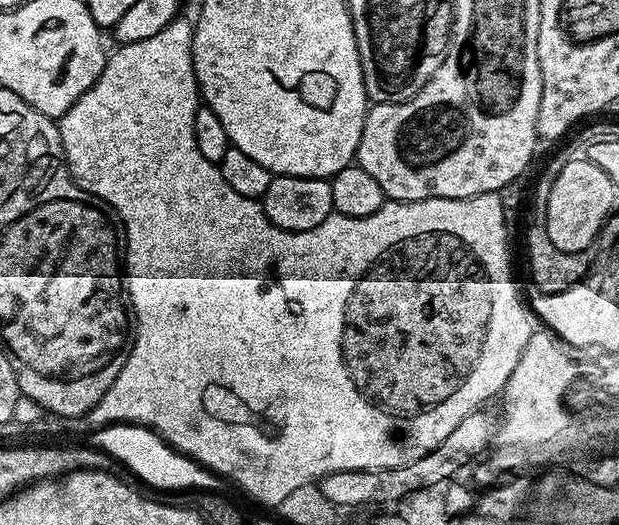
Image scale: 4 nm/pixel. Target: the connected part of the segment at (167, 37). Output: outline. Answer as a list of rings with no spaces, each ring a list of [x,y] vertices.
[[[178,16],[155,36],[139,40],[138,43],[118,45],[117,51],[114,54],[112,51],[106,57],[105,67],[99,80],[95,80],[95,84],[91,88],[87,88],[87,92],[83,92],[83,96],[79,96],[79,100],[75,100],[75,104],[71,104],[71,108],[59,119],[61,143],[65,149],[65,165],[68,166],[74,182],[87,192],[91,192],[97,200],[111,204],[111,208],[117,213],[120,225],[123,227],[123,274],[127,279],[127,302],[131,307],[132,317],[135,319],[135,330],[137,326],[137,335],[131,338],[129,355],[119,372],[119,376],[115,376],[115,384],[111,384],[111,388],[107,388],[107,392],[99,400],[99,404],[95,404],[95,408],[89,411],[88,421],[93,421],[93,426],[97,428],[112,423],[137,423],[139,426],[149,427],[150,430],[156,431],[174,450],[188,455],[218,475],[224,476],[226,474],[227,477],[234,478],[251,497],[266,502],[269,508],[275,508],[289,492],[295,491],[295,488],[299,488],[300,485],[320,480],[326,474],[334,474],[344,470],[386,470],[396,466],[405,466],[409,462],[427,456],[427,452],[439,448],[439,444],[443,444],[443,440],[447,440],[447,436],[451,436],[451,432],[455,432],[461,418],[484,407],[486,405],[484,402],[488,398],[495,397],[496,399],[502,393],[507,380],[515,374],[515,364],[519,364],[523,350],[527,347],[527,342],[535,331],[534,315],[526,303],[525,306],[521,303],[521,294],[517,291],[516,284],[513,283],[513,270],[509,267],[509,242],[511,242],[511,238],[510,235],[506,234],[503,224],[503,204],[500,193],[480,194],[474,198],[428,198],[418,202],[389,200],[379,208],[379,212],[371,212],[371,216],[363,216],[362,218],[352,218],[334,212],[327,216],[327,220],[323,220],[323,224],[319,224],[307,232],[291,232],[271,224],[271,220],[267,220],[265,209],[261,206],[260,201],[247,196],[239,196],[239,192],[235,192],[235,188],[231,188],[231,184],[227,184],[227,180],[223,180],[220,165],[207,160],[207,156],[203,156],[203,152],[199,152],[199,148],[195,144],[193,125],[195,124],[195,112],[199,105],[199,91],[197,77],[193,71],[193,27],[194,23],[190,19],[188,22],[185,16]]]

